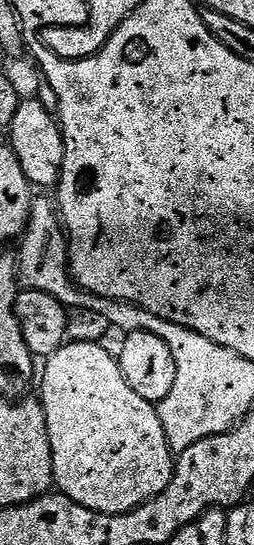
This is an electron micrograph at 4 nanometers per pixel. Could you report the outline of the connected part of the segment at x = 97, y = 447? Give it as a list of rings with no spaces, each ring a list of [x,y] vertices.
[[[67,341],[51,358],[45,359],[46,371],[40,374],[40,401],[46,413],[48,440],[57,489],[66,497],[101,514],[123,514],[143,506],[168,488],[174,475],[175,451],[164,436],[158,407],[144,400],[124,380],[117,357],[105,350],[102,342]]]

